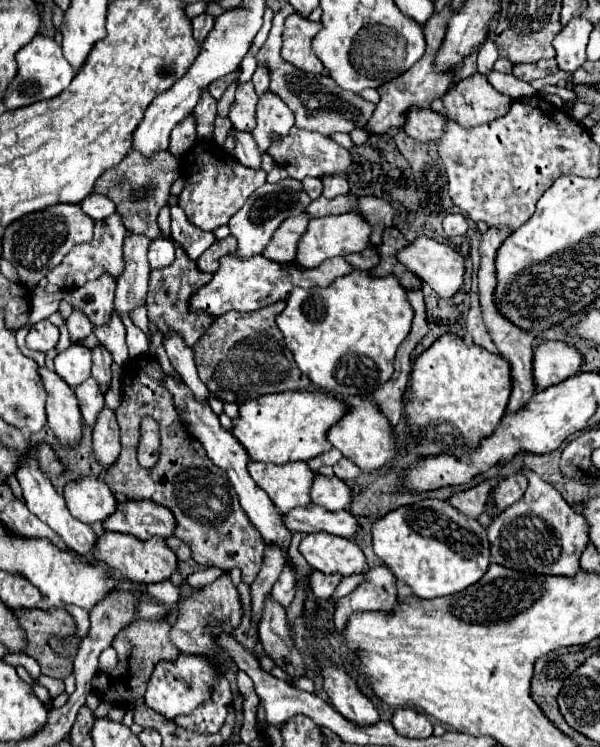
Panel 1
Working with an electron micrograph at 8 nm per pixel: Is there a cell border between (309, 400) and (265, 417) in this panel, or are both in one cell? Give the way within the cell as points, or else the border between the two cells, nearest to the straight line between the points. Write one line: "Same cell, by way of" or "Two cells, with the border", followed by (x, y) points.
Same cell, by way of (274, 426)

